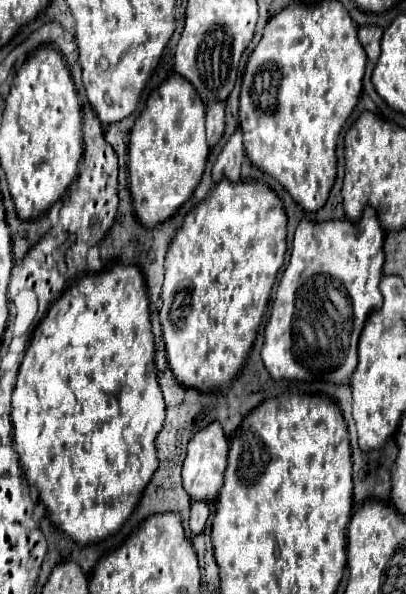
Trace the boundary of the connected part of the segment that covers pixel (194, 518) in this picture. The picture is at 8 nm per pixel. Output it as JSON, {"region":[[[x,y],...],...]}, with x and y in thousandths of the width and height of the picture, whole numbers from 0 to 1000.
{"region":[[[475,843],[470,847],[470,877],[466,887],[475,897],[495,897],[505,887],[505,877],[515,870],[515,854],[505,843]]]}

